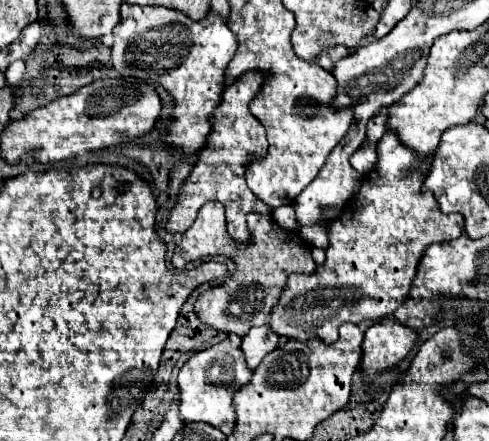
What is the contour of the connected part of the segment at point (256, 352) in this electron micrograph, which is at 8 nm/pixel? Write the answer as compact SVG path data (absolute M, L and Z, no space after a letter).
M266 326L252 328L242 338L242 344L240 344L240 350L244 352L244 360L246 360L248 368L254 370L266 354L270 354L272 350L278 348L278 342L280 342L280 336L276 336L272 332L266 332Z

